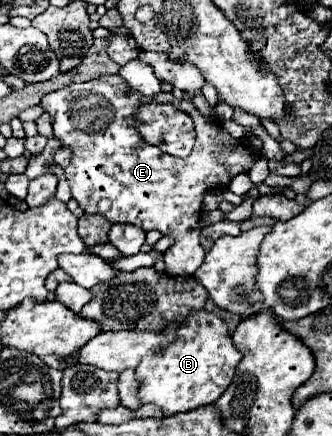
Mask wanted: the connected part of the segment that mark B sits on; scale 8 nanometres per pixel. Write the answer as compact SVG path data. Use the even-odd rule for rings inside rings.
M205 310L189 312L189 316L179 324L179 336L175 336L175 340L167 348L163 348L163 352L151 352L151 356L145 356L145 360L135 368L137 378L141 382L139 400L143 404L151 402L155 406L161 406L165 416L189 412L203 404L213 404L231 384L241 356L243 354L231 342L227 324L219 316L215 316L213 312L205 312Z

